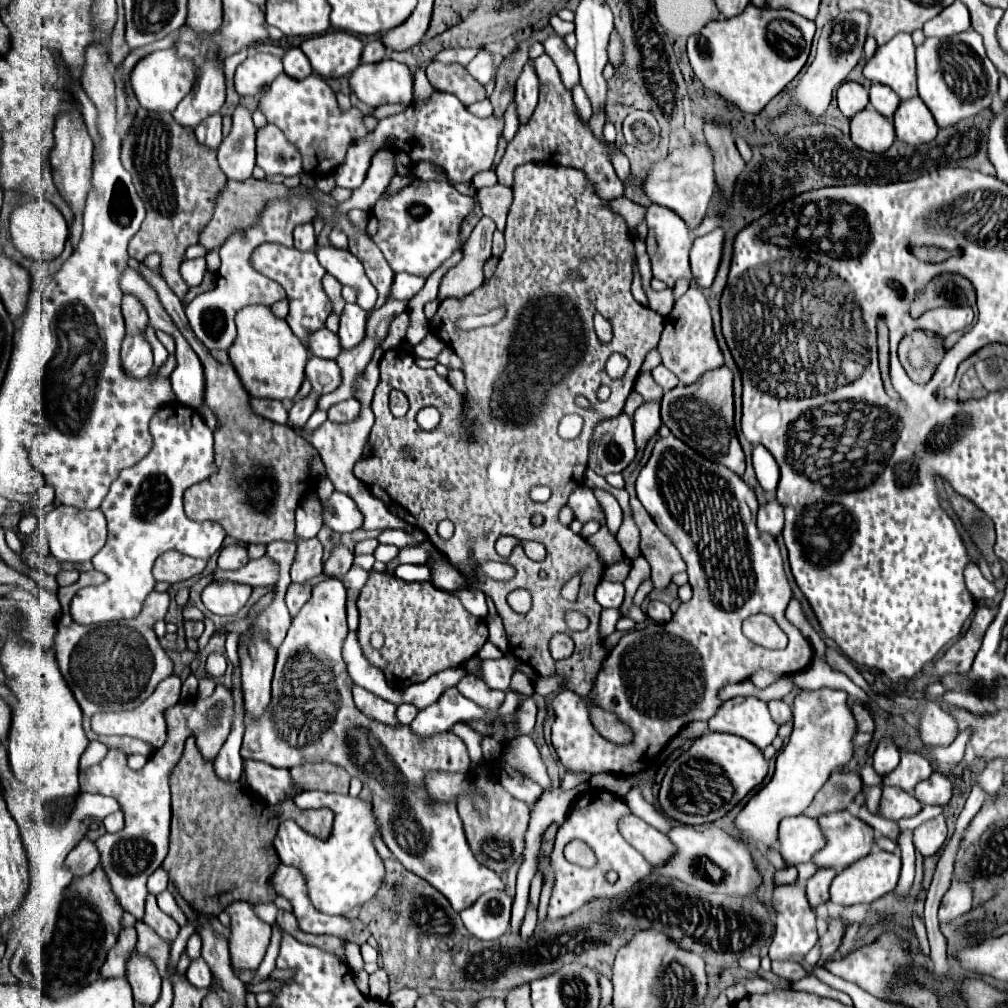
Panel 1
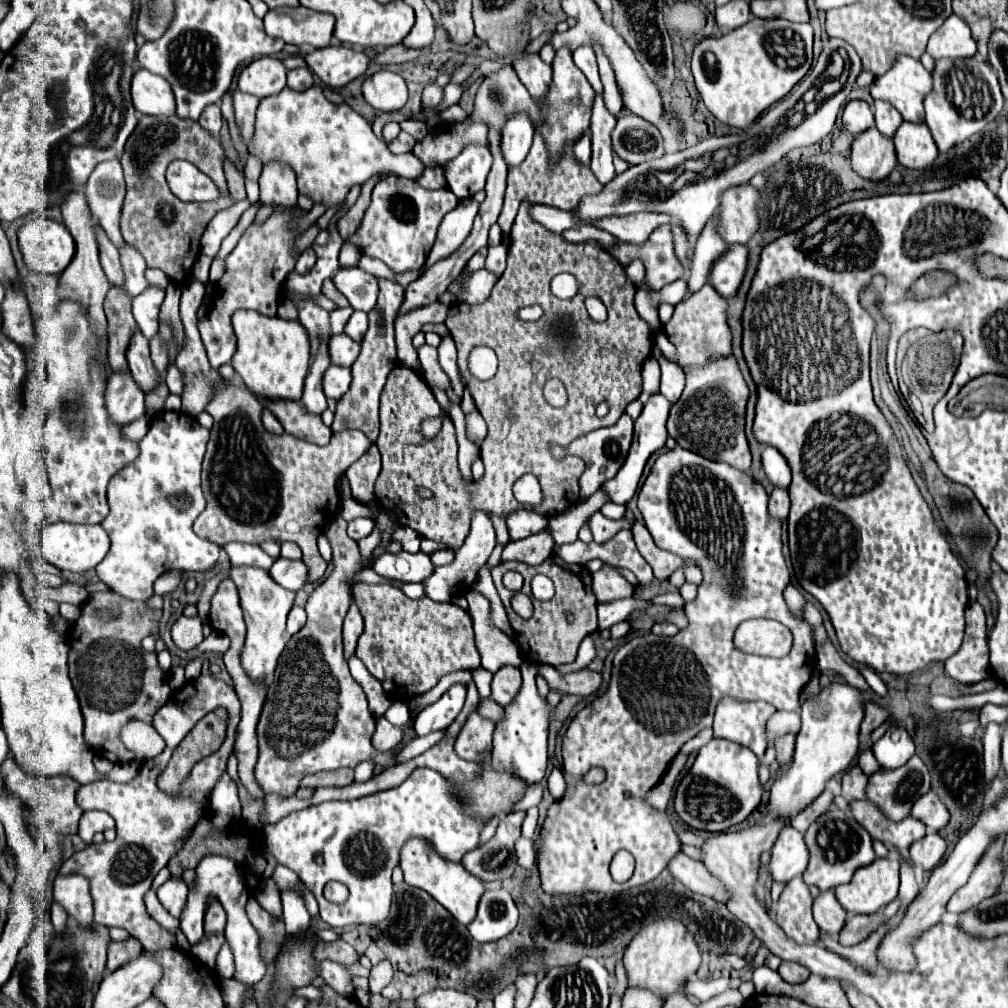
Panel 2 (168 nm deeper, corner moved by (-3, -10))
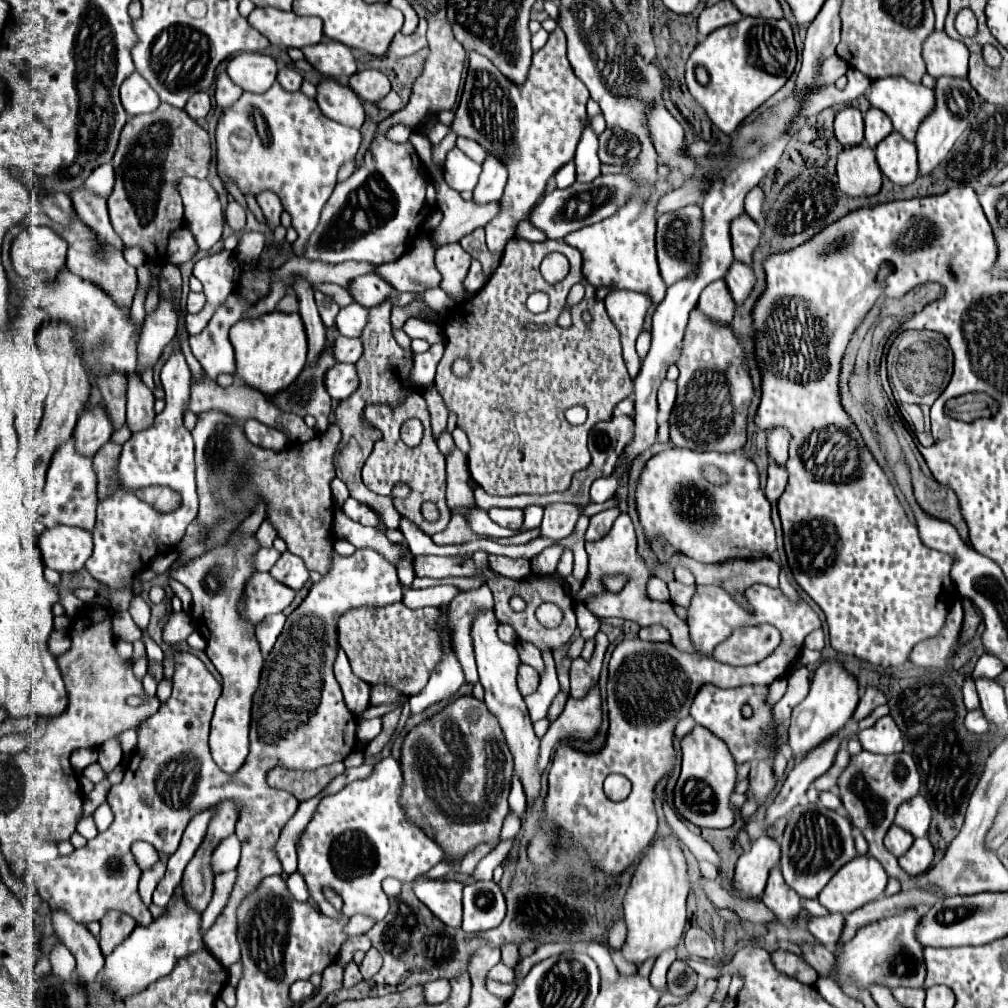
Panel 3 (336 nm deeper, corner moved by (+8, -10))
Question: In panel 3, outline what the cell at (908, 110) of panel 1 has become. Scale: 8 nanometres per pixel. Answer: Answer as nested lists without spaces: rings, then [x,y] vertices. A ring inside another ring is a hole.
[[[892,131],[876,147],[876,163],[884,177],[896,185],[910,185],[918,177],[918,157],[916,147],[910,141],[904,141],[900,133]]]

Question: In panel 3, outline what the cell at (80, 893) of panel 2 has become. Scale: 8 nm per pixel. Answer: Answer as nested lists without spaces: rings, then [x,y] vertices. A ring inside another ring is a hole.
[[[54,911],[54,929],[76,959],[78,985],[92,985],[104,967],[104,955],[100,951],[98,939],[86,929],[86,925],[72,921],[66,913],[60,911]]]

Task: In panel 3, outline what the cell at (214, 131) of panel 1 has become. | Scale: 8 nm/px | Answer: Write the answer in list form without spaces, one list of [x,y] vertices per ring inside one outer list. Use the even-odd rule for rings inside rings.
[[[206,91],[194,93],[194,95],[188,99],[184,111],[186,111],[192,119],[202,119],[202,117],[206,117],[206,113],[210,111],[210,97],[208,97],[208,93],[206,93]]]

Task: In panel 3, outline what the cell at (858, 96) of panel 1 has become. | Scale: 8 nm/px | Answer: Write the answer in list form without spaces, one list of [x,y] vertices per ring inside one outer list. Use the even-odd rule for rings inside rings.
[[[846,105],[836,113],[834,133],[842,147],[854,147],[864,143],[864,119],[860,109]]]

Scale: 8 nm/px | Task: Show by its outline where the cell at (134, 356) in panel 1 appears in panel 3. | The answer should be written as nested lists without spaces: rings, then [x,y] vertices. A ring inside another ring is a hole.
[[[104,407],[90,409],[78,417],[76,429],[74,429],[74,445],[76,451],[84,457],[94,457],[96,451],[108,443],[112,435],[112,423],[108,421],[108,415],[104,413]]]

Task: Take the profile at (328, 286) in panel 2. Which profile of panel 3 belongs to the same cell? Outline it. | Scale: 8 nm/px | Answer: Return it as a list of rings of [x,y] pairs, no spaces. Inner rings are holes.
[[[324,283],[324,285],[318,285],[316,289],[318,289],[318,291],[322,291],[322,293],[330,293],[330,297],[332,297],[332,299],[334,299],[340,307],[346,307],[346,305],[354,303],[352,295],[350,295],[344,287],[340,287],[340,285],[330,285],[330,283]]]

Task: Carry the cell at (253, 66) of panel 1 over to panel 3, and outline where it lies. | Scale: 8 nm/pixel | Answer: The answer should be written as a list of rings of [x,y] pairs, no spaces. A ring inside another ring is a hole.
[[[242,53],[228,61],[230,79],[250,93],[264,93],[276,81],[276,61],[262,53]]]

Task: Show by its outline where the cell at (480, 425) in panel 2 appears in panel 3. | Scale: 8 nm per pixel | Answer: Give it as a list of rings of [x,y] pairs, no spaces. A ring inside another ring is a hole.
[[[454,449],[448,457],[446,457],[446,471],[448,471],[448,491],[446,491],[446,503],[454,507],[464,507],[474,503],[474,495],[472,489],[468,487],[468,461],[466,457]]]

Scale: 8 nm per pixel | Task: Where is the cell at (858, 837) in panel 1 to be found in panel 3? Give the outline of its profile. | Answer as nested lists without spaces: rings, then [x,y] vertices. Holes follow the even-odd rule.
[[[804,803],[792,809],[780,849],[780,869],[784,881],[802,899],[816,899],[824,885],[830,881],[830,877],[856,857],[850,821],[836,811],[822,807],[820,803]]]

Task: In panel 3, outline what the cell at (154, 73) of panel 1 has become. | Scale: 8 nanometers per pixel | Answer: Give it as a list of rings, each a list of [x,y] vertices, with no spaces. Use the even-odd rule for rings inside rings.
[[[132,73],[122,83],[120,99],[122,99],[122,107],[126,109],[126,113],[130,117],[142,115],[142,113],[152,113],[160,105],[160,99],[158,99],[156,91],[138,73]]]

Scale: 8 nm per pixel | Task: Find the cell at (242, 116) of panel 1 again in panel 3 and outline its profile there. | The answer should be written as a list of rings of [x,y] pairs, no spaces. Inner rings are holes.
[[[222,71],[222,73],[216,77],[216,93],[214,93],[216,103],[218,103],[220,107],[228,107],[228,105],[232,105],[240,95],[242,95],[242,89],[230,81],[230,77],[228,77],[226,71]]]

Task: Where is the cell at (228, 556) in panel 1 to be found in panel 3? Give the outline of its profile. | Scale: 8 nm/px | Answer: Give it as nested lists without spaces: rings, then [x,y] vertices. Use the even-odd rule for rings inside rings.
[[[256,573],[246,585],[240,601],[240,613],[244,619],[256,625],[258,621],[262,621],[262,617],[284,611],[292,603],[294,595],[294,589],[282,585],[280,581],[270,577],[270,573]]]

